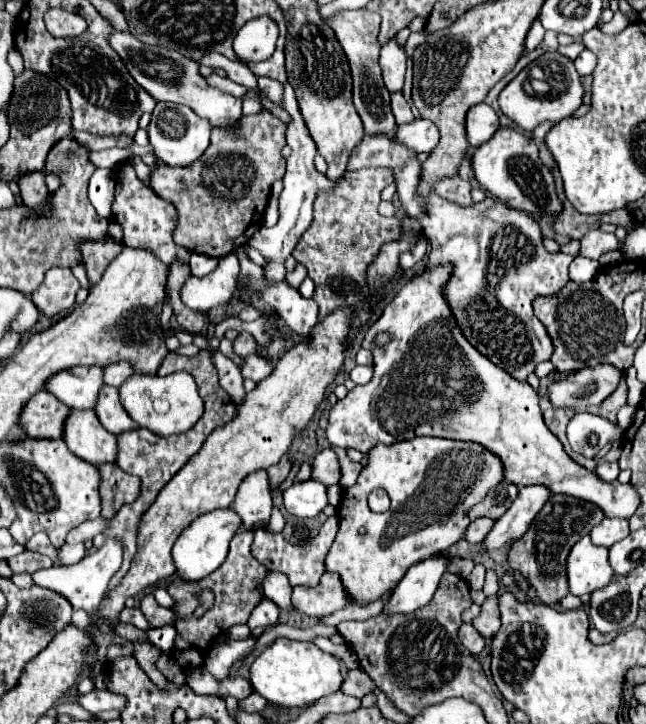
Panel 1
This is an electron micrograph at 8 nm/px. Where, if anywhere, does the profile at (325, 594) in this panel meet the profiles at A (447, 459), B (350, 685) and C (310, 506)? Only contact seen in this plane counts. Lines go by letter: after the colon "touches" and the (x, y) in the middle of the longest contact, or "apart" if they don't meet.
A: touches (341, 583)
B: apart
C: apart

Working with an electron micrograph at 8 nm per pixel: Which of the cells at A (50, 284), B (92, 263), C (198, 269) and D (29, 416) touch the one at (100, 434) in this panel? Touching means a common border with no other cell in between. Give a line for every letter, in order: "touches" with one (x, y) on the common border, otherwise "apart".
A: apart
B: apart
C: apart
D: touches (64, 424)

